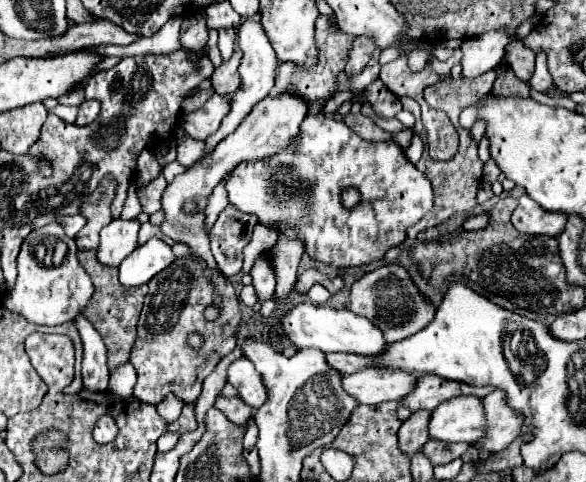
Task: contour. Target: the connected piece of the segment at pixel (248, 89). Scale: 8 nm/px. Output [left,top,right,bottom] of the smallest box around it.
[204,20,278,156]

